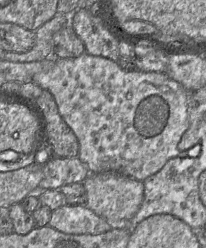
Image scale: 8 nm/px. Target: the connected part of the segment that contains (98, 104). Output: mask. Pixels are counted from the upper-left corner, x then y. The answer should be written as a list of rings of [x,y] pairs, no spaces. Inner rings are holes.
[[[84,52],[76,58],[54,58],[52,67],[35,74],[31,82],[54,97],[61,117],[78,140],[77,157],[90,173],[116,172],[143,182],[169,159],[189,157],[178,149],[178,143],[189,128],[190,93],[165,73],[124,71],[110,59]]]

